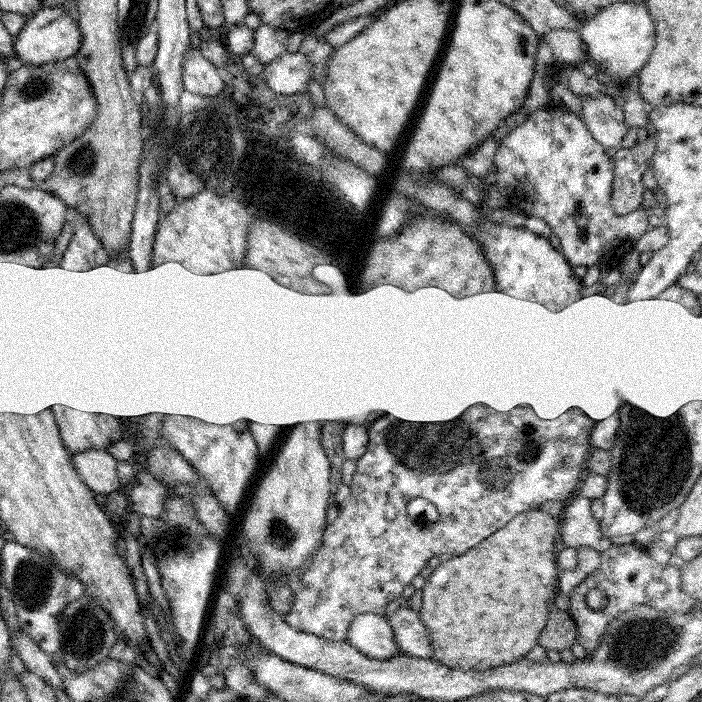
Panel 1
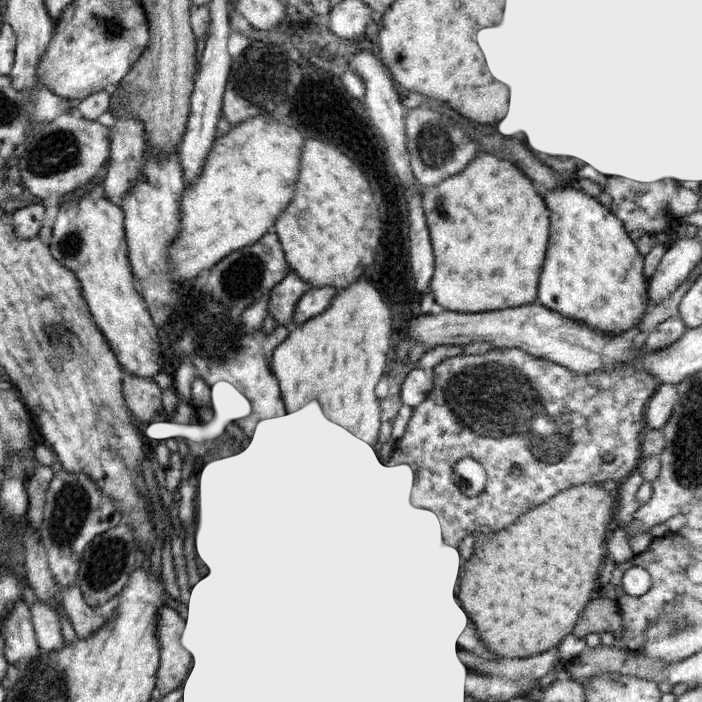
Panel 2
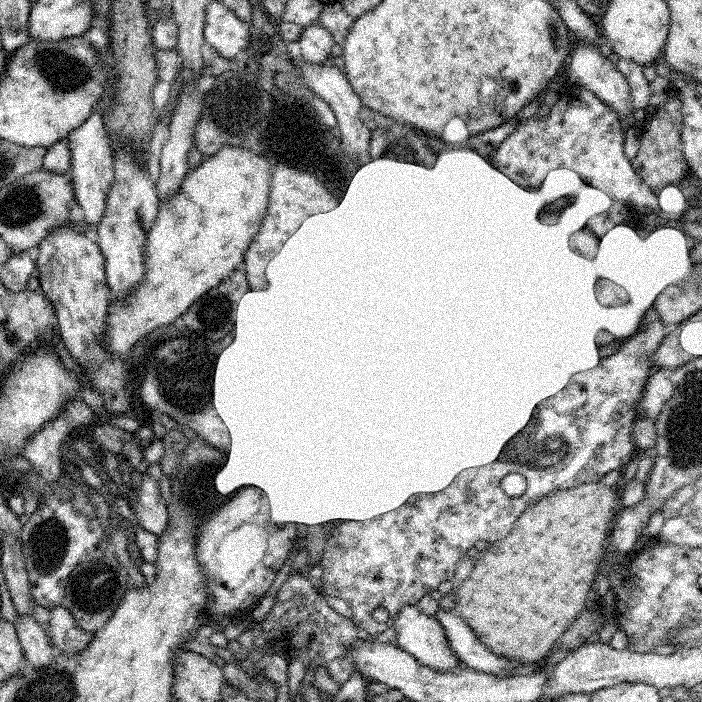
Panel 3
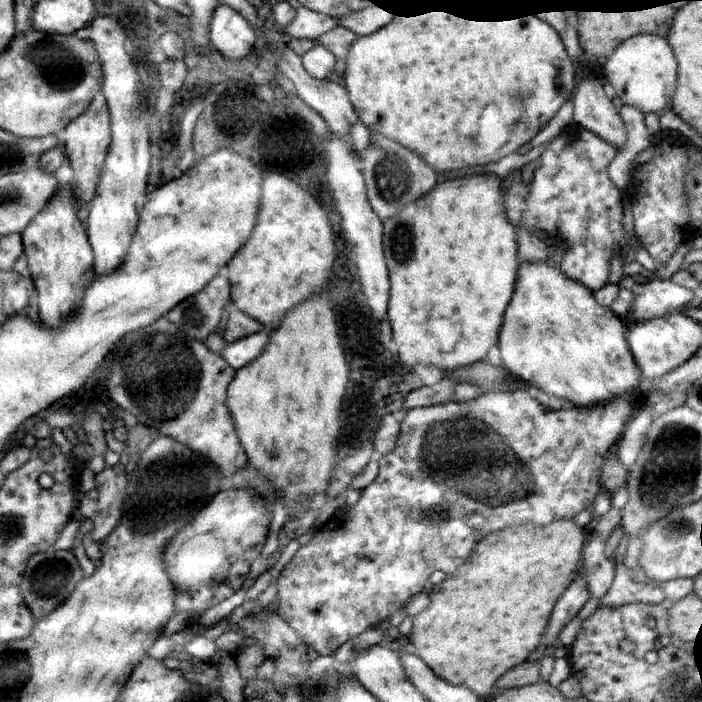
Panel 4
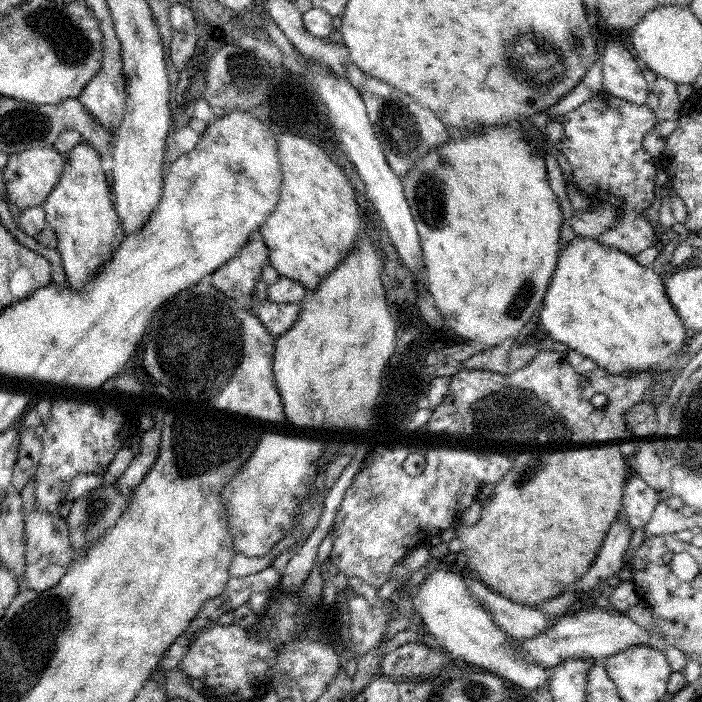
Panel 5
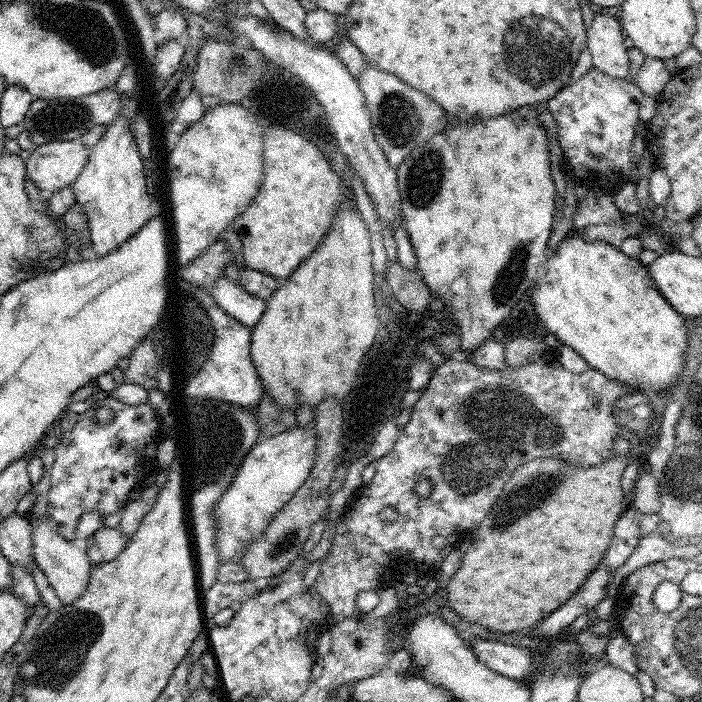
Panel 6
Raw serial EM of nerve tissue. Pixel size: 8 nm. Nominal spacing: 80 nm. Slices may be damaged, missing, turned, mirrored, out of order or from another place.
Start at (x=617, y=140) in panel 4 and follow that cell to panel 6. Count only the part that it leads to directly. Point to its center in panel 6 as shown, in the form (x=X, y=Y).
(x=605, y=39)

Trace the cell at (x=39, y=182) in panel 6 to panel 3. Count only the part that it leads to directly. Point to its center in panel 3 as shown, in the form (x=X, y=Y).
(x=23, y=214)

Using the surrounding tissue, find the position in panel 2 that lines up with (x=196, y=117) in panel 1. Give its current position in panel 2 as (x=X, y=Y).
(x=258, y=52)

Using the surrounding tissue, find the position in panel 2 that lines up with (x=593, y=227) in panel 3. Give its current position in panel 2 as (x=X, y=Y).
(x=620, y=219)

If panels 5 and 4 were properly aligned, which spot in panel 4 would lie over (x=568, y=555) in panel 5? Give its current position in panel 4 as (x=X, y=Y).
(x=512, y=636)

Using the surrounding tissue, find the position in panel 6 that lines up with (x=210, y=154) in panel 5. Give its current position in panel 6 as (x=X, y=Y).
(x=195, y=153)

